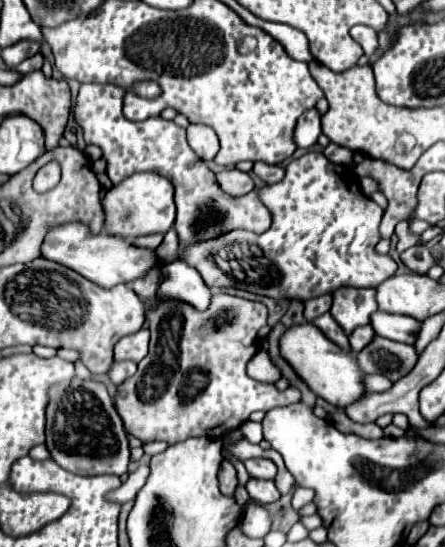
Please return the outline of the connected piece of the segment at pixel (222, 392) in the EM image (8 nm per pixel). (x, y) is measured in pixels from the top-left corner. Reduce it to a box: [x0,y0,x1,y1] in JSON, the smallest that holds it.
[114,292,300,444]

